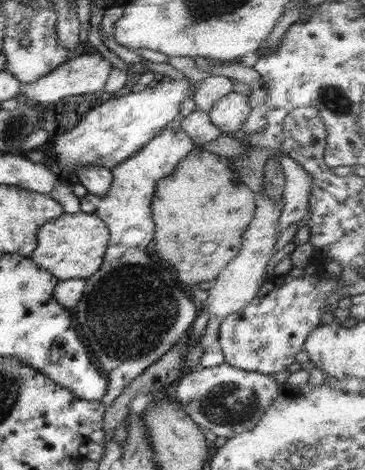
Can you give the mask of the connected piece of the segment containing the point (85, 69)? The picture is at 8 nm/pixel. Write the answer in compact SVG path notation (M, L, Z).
M84 52L84 54L62 63L56 70L50 71L50 74L39 78L38 82L23 84L19 98L36 106L36 104L57 103L66 96L98 93L98 90L105 87L112 69L112 63L99 52L94 54Z

